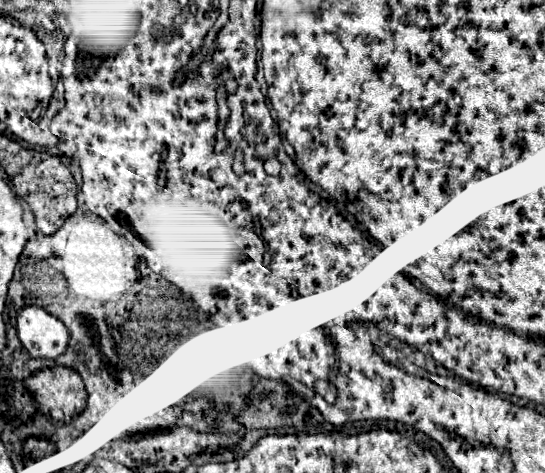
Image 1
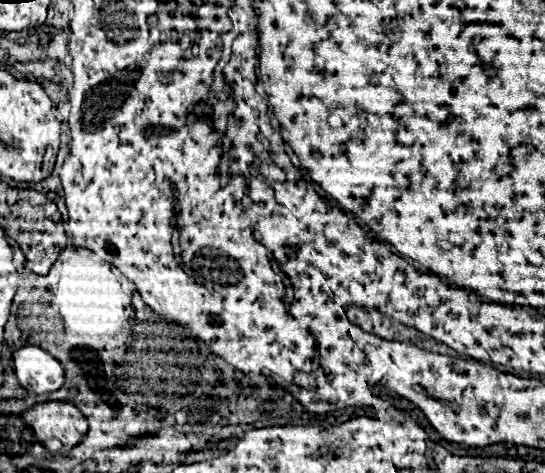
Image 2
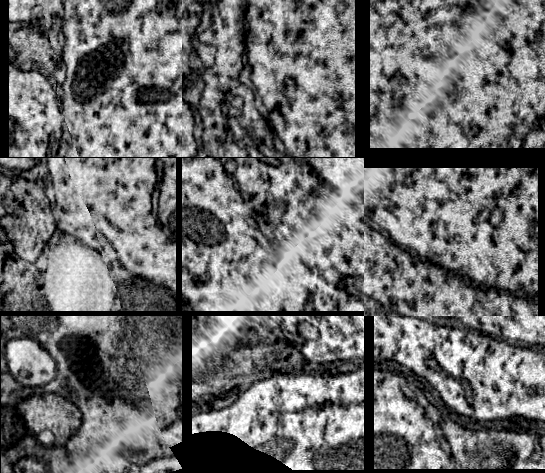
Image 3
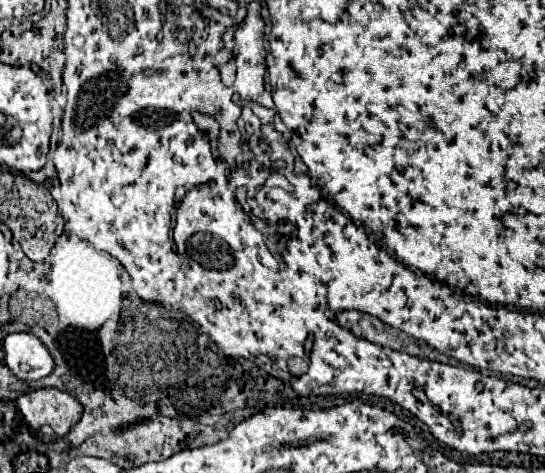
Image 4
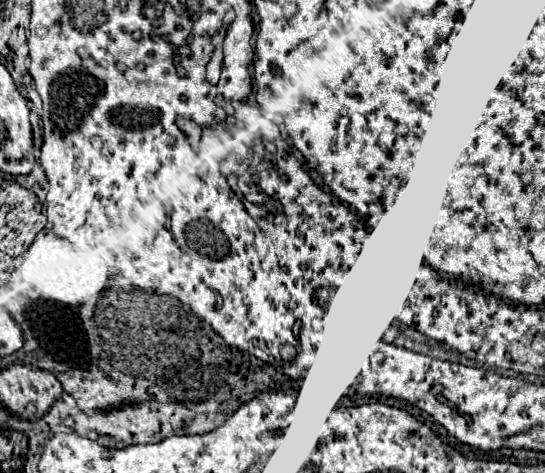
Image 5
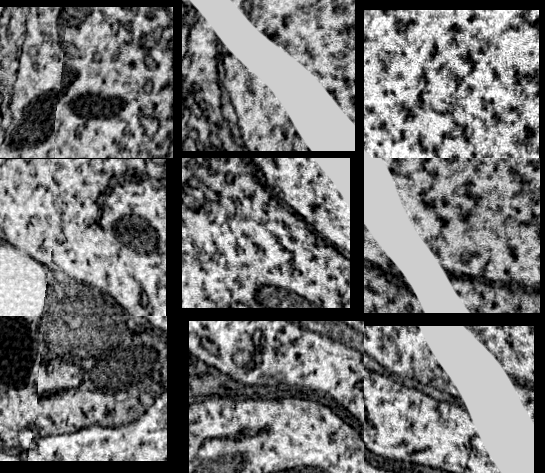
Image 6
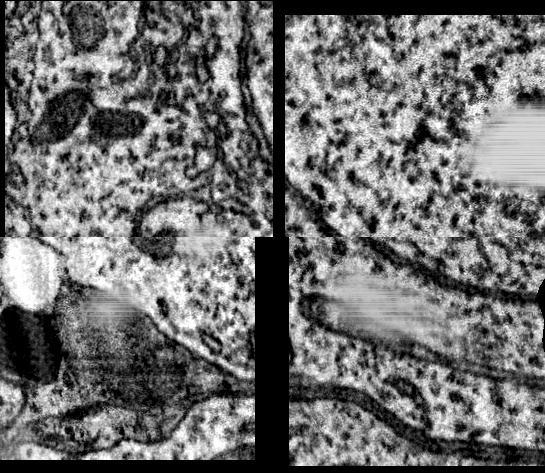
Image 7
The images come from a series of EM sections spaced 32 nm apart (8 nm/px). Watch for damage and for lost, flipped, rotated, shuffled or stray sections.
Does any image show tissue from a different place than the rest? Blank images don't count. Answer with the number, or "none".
none

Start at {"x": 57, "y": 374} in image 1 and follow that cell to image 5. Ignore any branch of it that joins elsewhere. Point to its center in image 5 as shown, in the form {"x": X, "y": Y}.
{"x": 27, "y": 391}

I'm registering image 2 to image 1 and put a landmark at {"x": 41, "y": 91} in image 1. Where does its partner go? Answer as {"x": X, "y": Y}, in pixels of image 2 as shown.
{"x": 50, "y": 143}

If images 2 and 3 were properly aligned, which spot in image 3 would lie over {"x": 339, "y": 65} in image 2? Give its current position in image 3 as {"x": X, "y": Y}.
{"x": 324, "y": 55}

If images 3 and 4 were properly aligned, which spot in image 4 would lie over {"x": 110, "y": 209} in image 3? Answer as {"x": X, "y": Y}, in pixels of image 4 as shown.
{"x": 127, "y": 236}

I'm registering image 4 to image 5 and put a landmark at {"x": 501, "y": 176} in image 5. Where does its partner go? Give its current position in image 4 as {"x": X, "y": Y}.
{"x": 482, "y": 175}

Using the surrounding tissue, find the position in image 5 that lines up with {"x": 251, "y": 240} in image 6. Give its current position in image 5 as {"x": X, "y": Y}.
{"x": 306, "y": 238}

